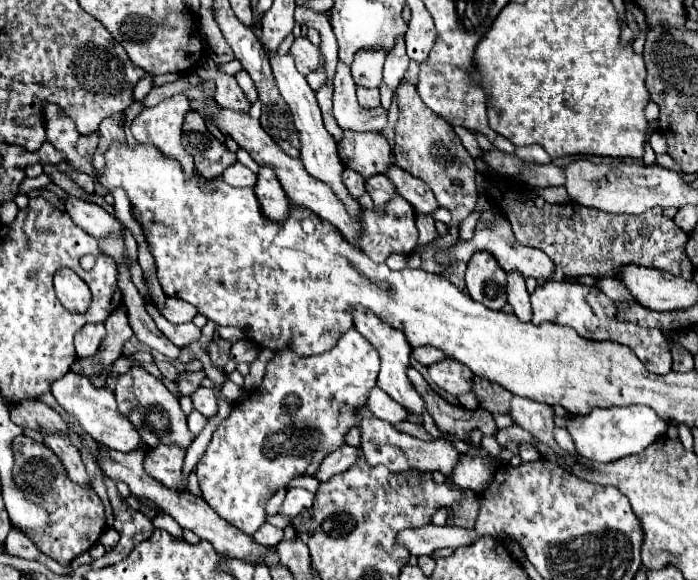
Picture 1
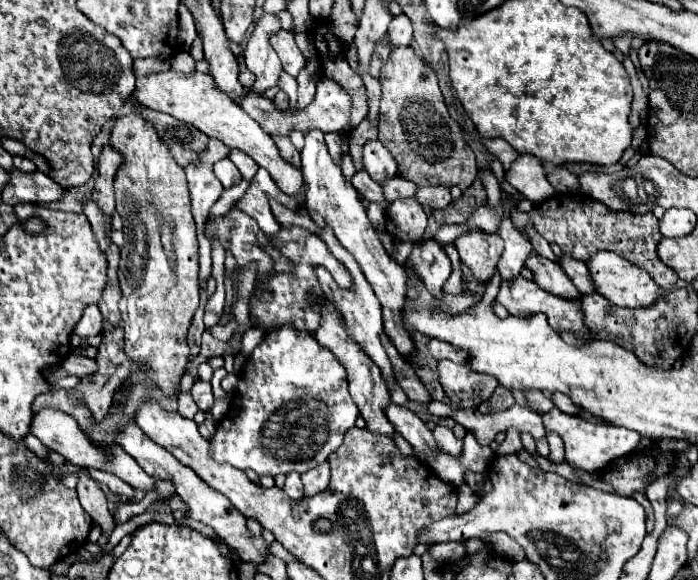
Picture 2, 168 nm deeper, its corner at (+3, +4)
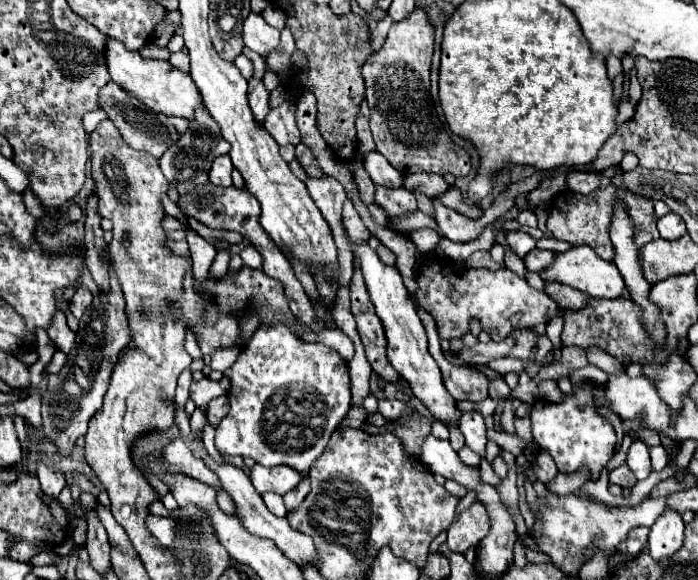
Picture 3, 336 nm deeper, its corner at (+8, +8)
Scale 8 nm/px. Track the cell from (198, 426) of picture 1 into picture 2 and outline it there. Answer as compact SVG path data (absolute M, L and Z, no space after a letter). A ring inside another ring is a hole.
M187 393L187 395L179 395L179 407L177 407L177 411L183 415L183 417L189 417L189 419L193 419L195 417L195 413L199 411L199 407L195 405L195 401L193 401L193 397Z

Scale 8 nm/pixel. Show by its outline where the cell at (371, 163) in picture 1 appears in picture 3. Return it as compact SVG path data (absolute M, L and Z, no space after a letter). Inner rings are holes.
M372 151L372 153L366 155L364 167L366 167L366 171L370 173L370 177L372 177L372 181L376 185L382 185L382 187L402 187L404 177L378 151Z

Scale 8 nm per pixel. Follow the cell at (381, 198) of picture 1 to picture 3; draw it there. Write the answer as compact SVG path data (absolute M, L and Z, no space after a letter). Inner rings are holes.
M416 173L416 175L408 175L404 179L404 187L408 191L422 191L428 197L438 197L444 191L448 191L452 185L448 185L444 181L442 175L432 175L432 173Z

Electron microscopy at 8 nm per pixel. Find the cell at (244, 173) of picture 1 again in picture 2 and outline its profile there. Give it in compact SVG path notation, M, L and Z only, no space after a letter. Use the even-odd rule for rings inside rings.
M221 159L213 165L213 173L217 175L217 179L223 183L223 187L231 187L235 183L241 181L241 171L229 161L229 159Z

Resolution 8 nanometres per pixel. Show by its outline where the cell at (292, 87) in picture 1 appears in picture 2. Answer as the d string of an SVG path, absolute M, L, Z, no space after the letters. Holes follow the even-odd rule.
M313 129L313 131L305 133L305 147L301 151L301 171L303 171L303 179L305 179L305 189L307 189L305 207L311 215L311 219L319 227L331 227L337 241L355 257L363 275L367 277L369 285L373 287L377 299L381 301L383 327L385 327L387 337L393 341L397 351L401 351L401 355L405 355L409 359L409 355L413 351L413 341L411 341L407 329L401 323L403 299L407 295L405 269L397 261L393 261L387 255L387 251L383 249L383 245L379 243L379 237L375 235L375 229L371 227L371 223L365 215L365 207L359 199L359 193L355 191L353 183L349 179L345 179L341 167L329 155L323 131Z

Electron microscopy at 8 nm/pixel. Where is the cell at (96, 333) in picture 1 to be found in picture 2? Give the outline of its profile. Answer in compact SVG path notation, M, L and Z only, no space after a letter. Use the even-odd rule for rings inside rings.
M89 305L81 317L81 321L77 323L77 327L73 329L75 335L87 339L87 337L93 337L93 335L99 335L103 331L103 317L99 313L99 307L97 305Z

